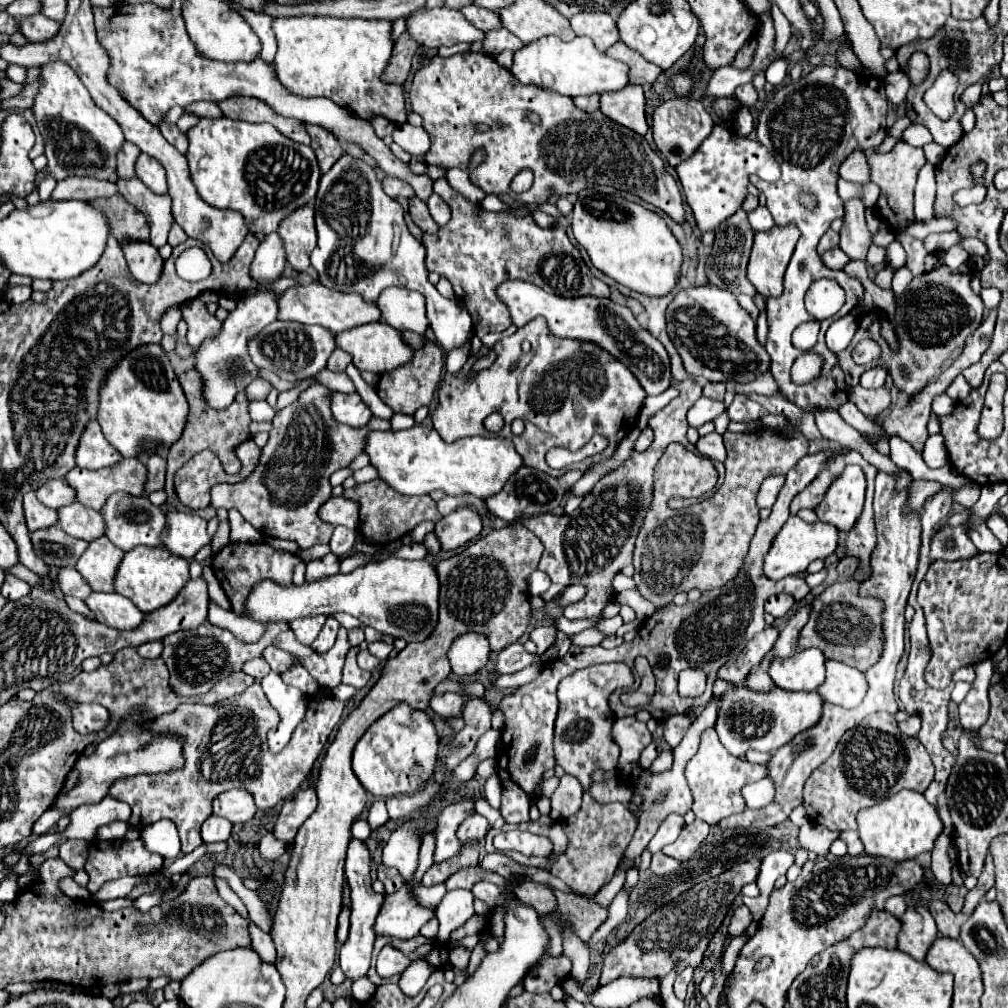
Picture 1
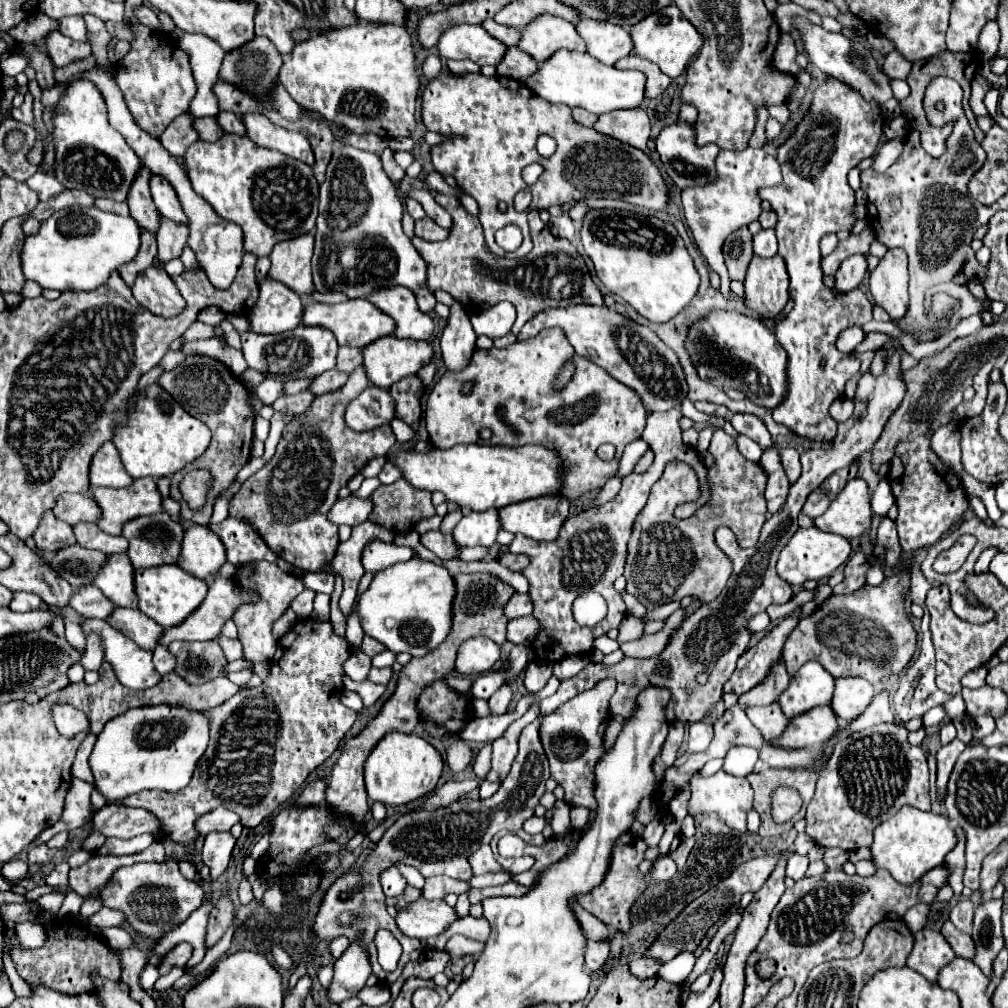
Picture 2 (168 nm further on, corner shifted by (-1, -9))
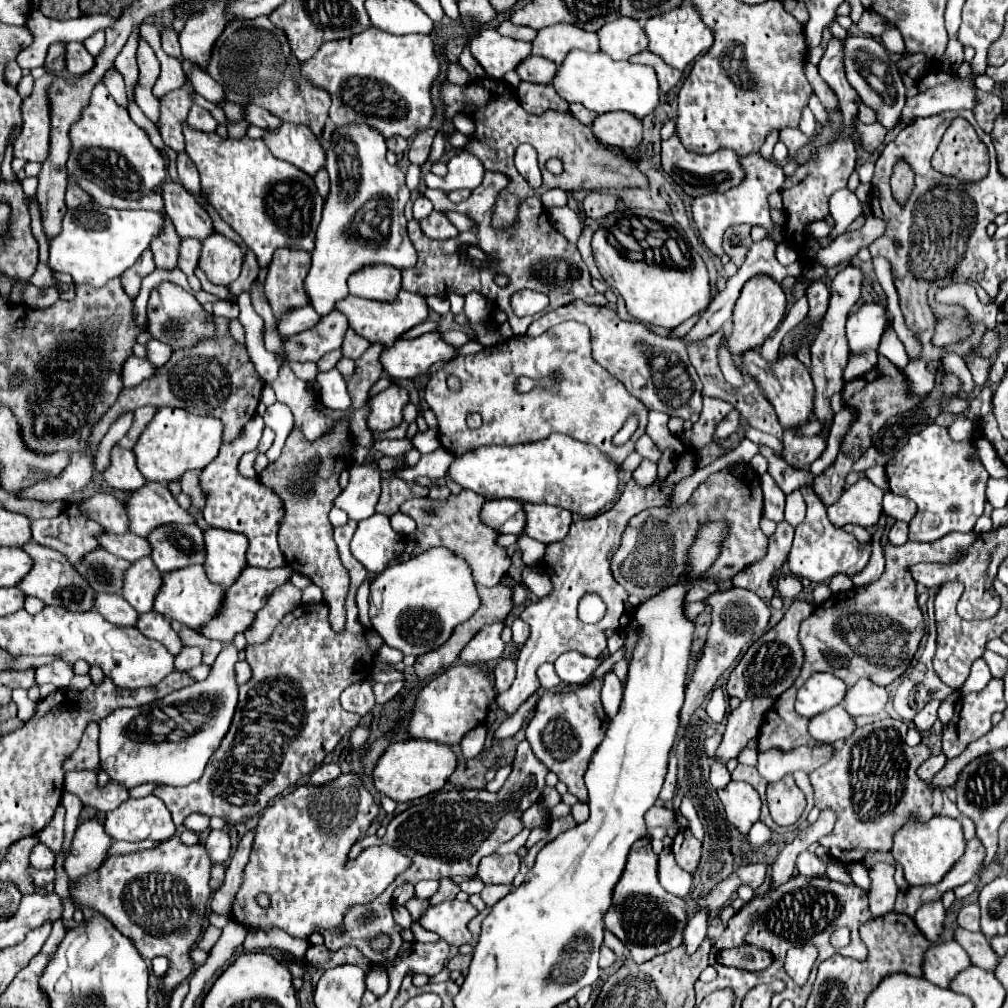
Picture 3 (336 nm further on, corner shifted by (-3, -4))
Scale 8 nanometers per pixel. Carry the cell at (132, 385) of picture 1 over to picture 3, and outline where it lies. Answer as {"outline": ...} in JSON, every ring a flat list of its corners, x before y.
{"outline":[[160,407,154,419,146,425,138,443,134,445,136,465,146,481,168,483,180,479,188,469,204,469,220,449,222,437,222,421,214,417,200,417,186,413,184,409]]}

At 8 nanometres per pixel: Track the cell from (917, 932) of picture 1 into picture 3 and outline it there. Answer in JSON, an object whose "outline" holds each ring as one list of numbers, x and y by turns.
{"outline":[[938,941,924,955,922,977,938,987,948,987,950,981,970,965,966,951,954,941]]}

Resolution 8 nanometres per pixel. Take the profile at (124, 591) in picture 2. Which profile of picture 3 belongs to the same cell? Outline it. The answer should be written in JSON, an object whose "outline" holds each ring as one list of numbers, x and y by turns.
{"outline":[[138,559,126,569,122,597,138,611,148,613,154,605,156,591,162,585,162,573,154,567,152,559]]}

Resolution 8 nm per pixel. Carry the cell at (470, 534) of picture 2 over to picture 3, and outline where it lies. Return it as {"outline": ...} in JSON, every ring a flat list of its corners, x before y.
{"outline":[[496,499,482,505,482,523,494,527,498,533,522,533,524,531,524,511,522,501,516,499]]}

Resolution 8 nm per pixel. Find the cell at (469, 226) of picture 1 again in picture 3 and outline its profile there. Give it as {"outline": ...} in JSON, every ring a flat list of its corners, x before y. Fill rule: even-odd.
{"outline":[[486,173,484,181,462,203,448,203,450,199,440,189,426,189,424,191,424,195,432,201,436,211,450,211,452,209,452,211,464,213,476,225,474,225,474,229,464,231,454,239,434,241,434,239,428,239,420,231,418,221,412,219,408,223,408,237,418,251,418,263,414,269,402,271,402,289,422,295,422,297,445,295,445,291,466,296,472,291,478,291,490,303,494,303,496,307,500,307,508,313,508,323,512,325,514,335,524,335,528,325,536,319,536,317,516,317,514,315,514,311,510,307,510,297,514,291,520,291,520,289,532,289,532,291,544,293,550,299,550,305,544,309,544,313,558,309,574,299,582,299,592,305,606,305,608,303,606,297,590,285,592,277,590,277,586,263,580,257,578,247,574,243,570,243,556,227,552,227,548,213,542,207,538,197,526,199,522,203,520,215,518,215,518,227,514,227,514,231,500,233,500,235,496,231,492,231,492,227,490,227,492,201,496,199,500,185,506,185,506,181,508,179,500,173],[496,275,506,275,508,285,506,287,496,285,496,281,494,281]]}

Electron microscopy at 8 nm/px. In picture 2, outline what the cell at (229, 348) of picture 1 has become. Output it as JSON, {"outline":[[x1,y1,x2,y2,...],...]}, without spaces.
{"outline":[[268,276,260,284,260,298,250,314,252,330,256,334,288,332,302,324,302,314,304,306,300,296,296,296,290,288,284,288,284,284,272,282]]}

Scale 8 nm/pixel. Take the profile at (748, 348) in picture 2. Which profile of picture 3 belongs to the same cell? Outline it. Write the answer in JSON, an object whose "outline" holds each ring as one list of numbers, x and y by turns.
{"outline":[[746,351,746,355,740,357,738,369,746,375,750,375,760,391,766,395,766,399,776,409,776,415,782,423,782,427,796,427,808,421,808,417,814,413,814,385,810,371,792,355,778,355,776,361,766,361,758,351]]}

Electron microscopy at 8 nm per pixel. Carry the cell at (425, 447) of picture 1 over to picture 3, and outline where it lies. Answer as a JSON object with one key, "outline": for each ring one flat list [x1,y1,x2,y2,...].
{"outline":[[552,433,550,437,534,443,478,447,478,451,454,457,446,477,488,501,508,497,524,503,558,505,578,517,594,517,616,497,618,473,620,465,608,461,608,457,594,445,580,443,562,433]]}

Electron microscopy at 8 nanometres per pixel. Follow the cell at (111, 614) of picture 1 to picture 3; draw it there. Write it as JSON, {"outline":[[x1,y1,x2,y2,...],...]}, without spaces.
{"outline":[[148,611,148,613,142,613,138,615,138,623,136,623,138,631,142,631,142,635,146,635,148,639,154,639,158,643,162,643,172,655,180,653,180,649,184,647,182,641,178,639,178,635,172,631,170,627,170,621,156,613,156,611]]}

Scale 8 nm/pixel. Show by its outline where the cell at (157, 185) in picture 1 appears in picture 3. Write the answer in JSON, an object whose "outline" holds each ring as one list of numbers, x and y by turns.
{"outline":[[174,181,162,183,162,199,164,209,174,221,174,227,180,237,196,237,202,241,214,231,208,213,180,183]]}

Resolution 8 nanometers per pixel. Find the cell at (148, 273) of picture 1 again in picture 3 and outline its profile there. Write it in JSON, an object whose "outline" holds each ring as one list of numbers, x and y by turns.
{"outline":[[162,281,158,287,152,289,148,301,148,331,158,339,168,343,172,349,182,349,194,345,202,337,210,337,214,333,212,315,208,315,196,297,184,291,180,285,172,281]]}

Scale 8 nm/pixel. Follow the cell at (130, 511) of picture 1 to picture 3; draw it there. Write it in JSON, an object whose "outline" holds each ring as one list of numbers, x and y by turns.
{"outline":[[168,523,154,527,146,539,152,547,150,557,160,573,204,561,202,531,196,525]]}

